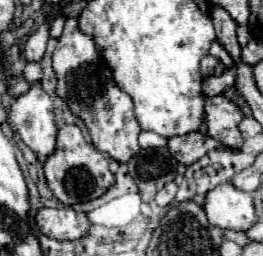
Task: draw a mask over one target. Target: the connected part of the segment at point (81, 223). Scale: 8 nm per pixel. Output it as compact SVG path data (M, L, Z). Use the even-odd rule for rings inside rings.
M42 208L36 216L36 224L42 230L42 234L56 238L56 240L80 240L86 238L90 232L90 220L84 212L76 212L74 208Z

